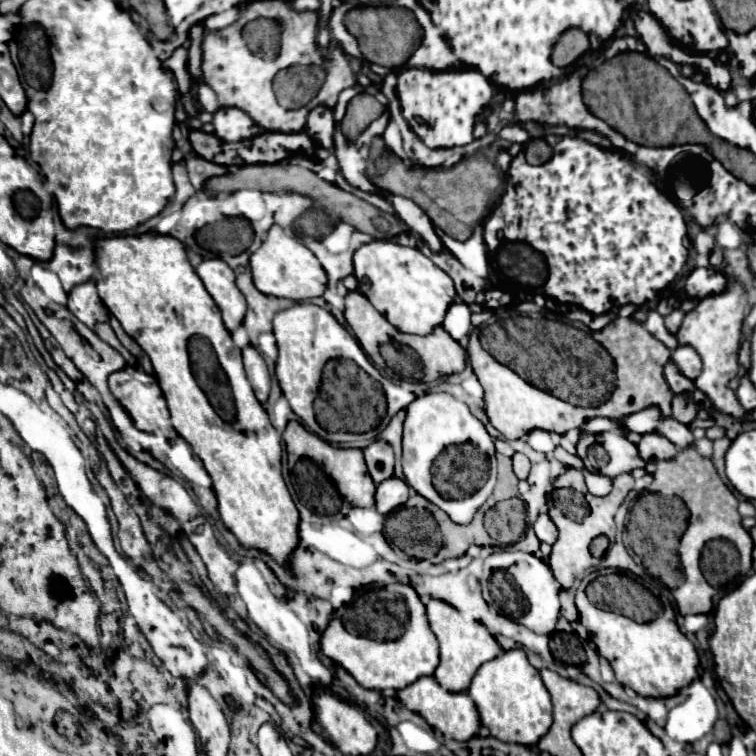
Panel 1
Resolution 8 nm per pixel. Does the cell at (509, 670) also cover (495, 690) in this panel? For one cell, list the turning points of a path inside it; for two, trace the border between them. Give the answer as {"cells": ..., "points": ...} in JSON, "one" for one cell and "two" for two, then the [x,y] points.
{"cells":"one","points":[[502,680]]}

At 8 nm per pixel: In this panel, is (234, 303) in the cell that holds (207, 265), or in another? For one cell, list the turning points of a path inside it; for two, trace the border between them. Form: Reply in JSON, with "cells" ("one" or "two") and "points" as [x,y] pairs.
{"cells":"one","points":[[234,301]]}

